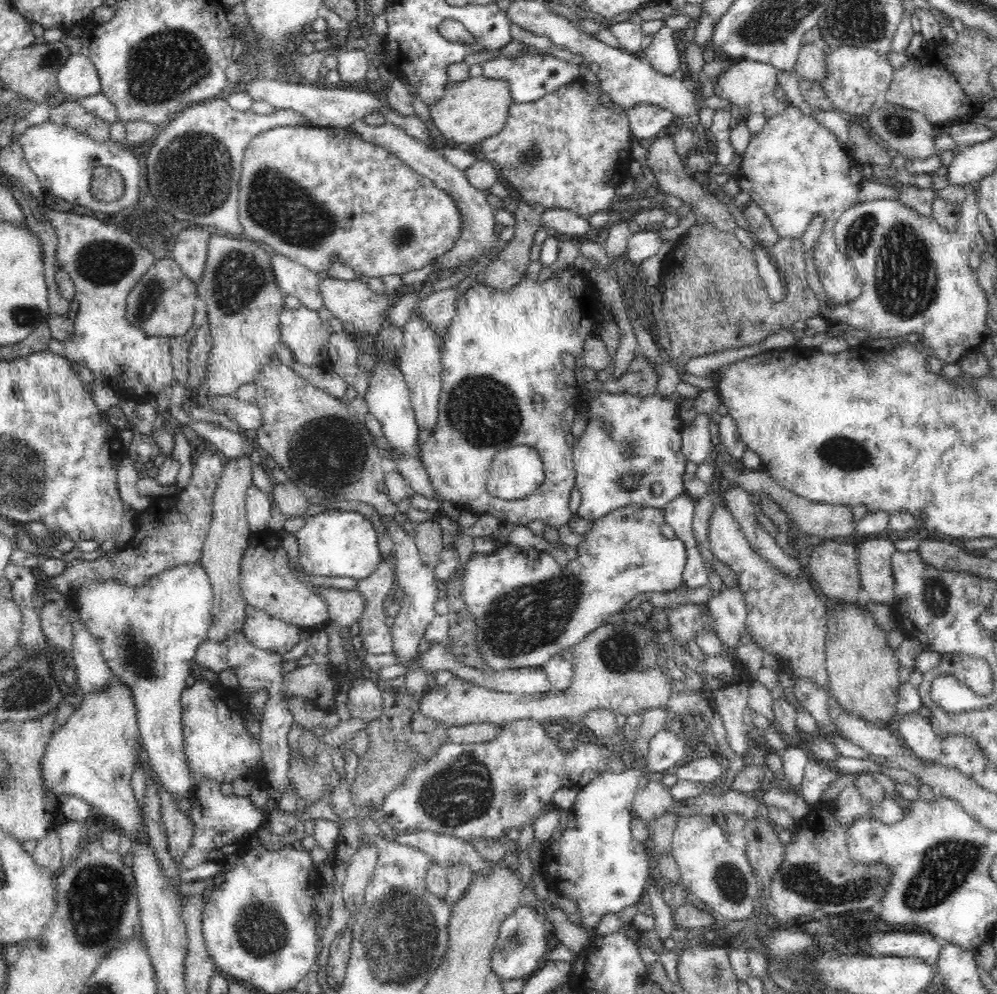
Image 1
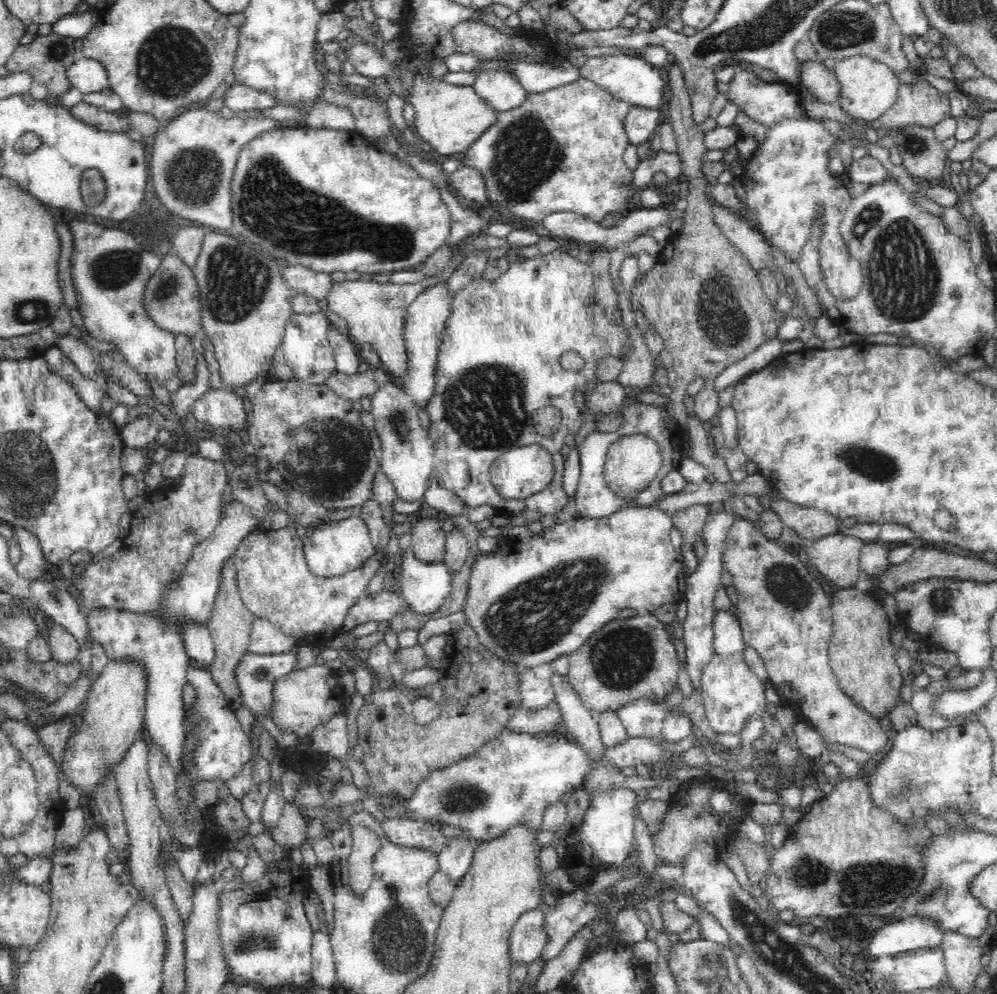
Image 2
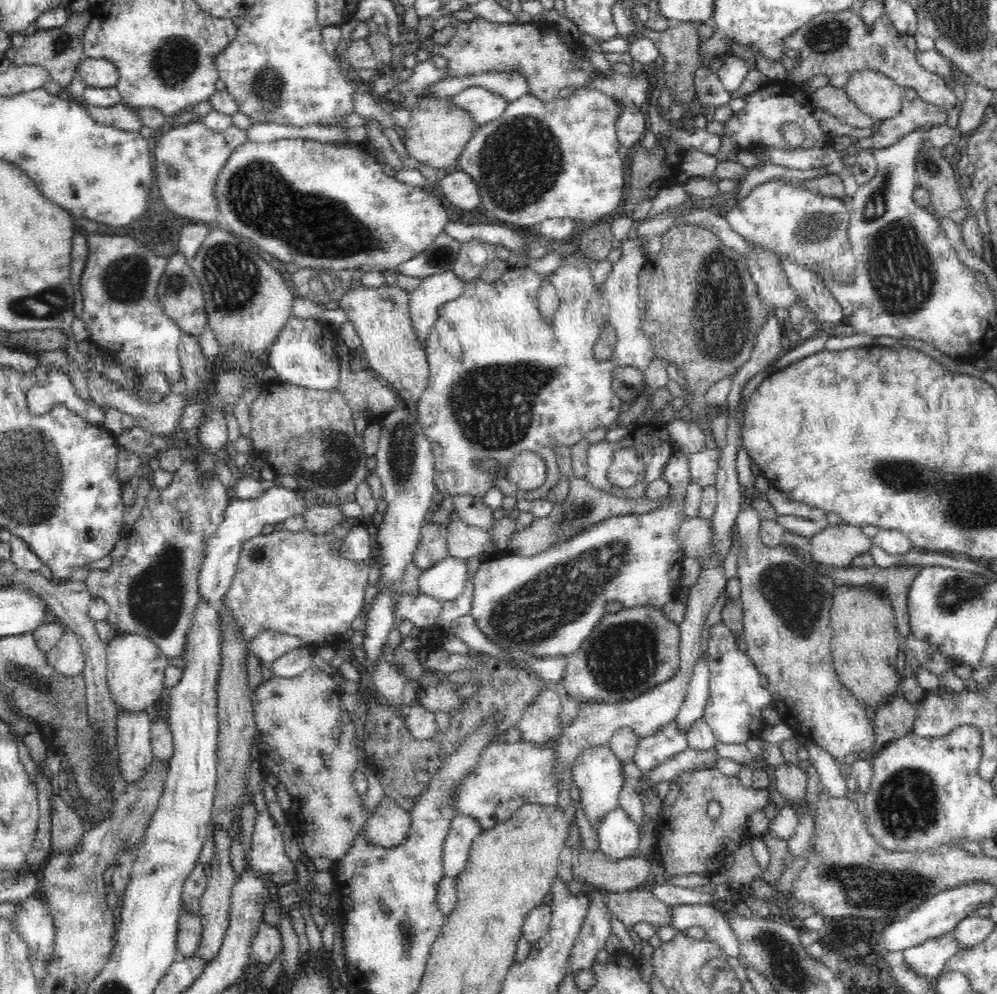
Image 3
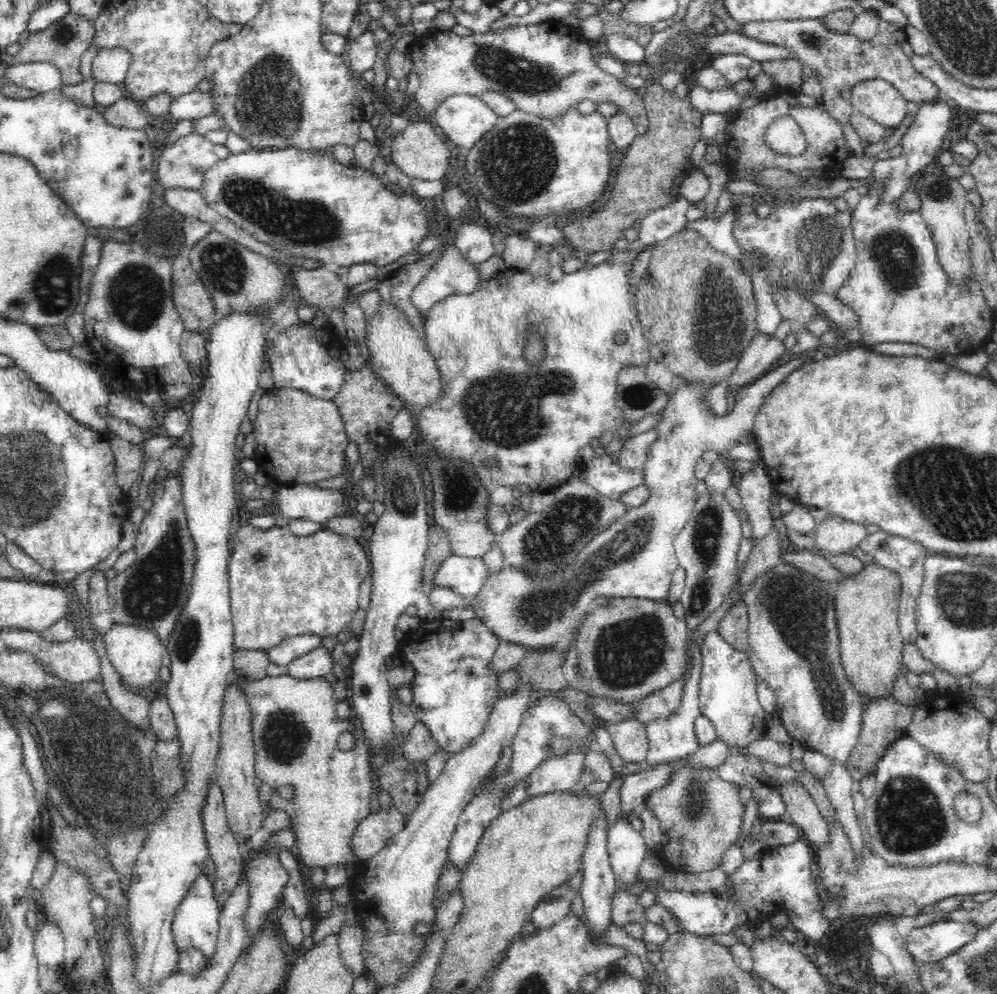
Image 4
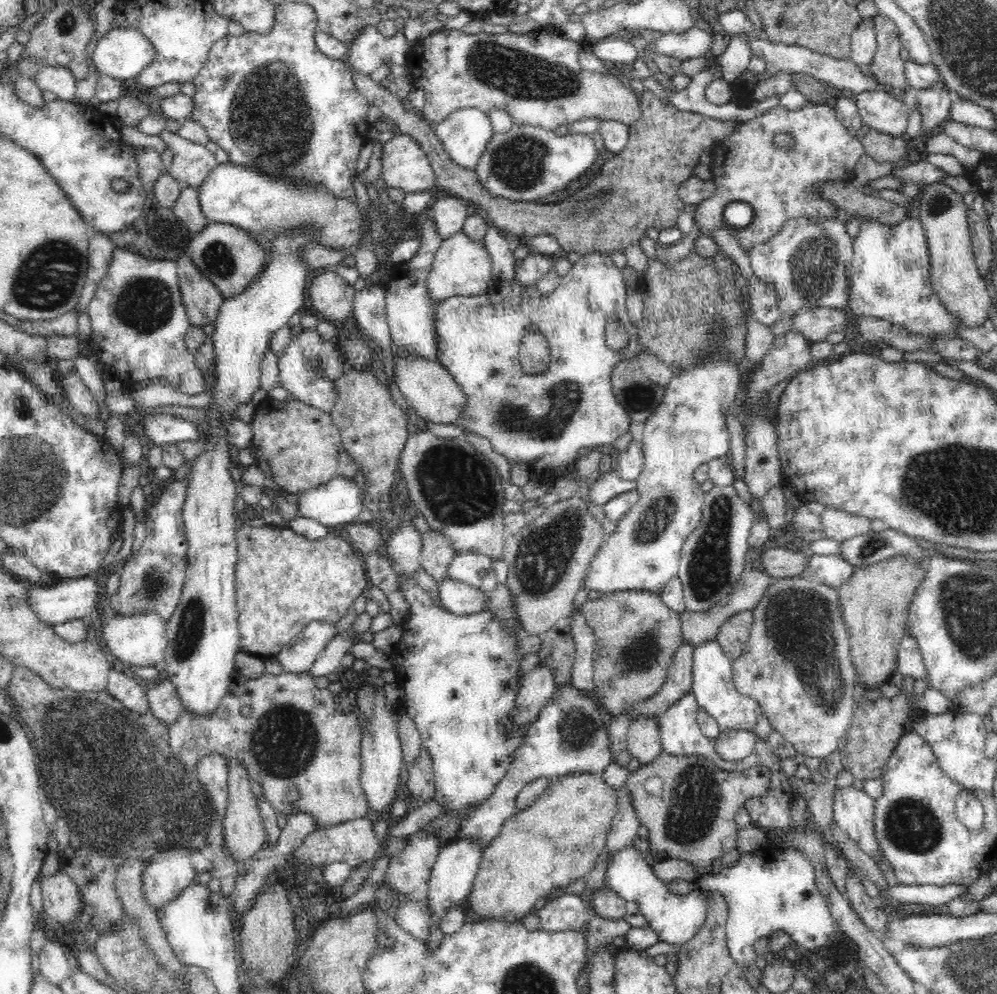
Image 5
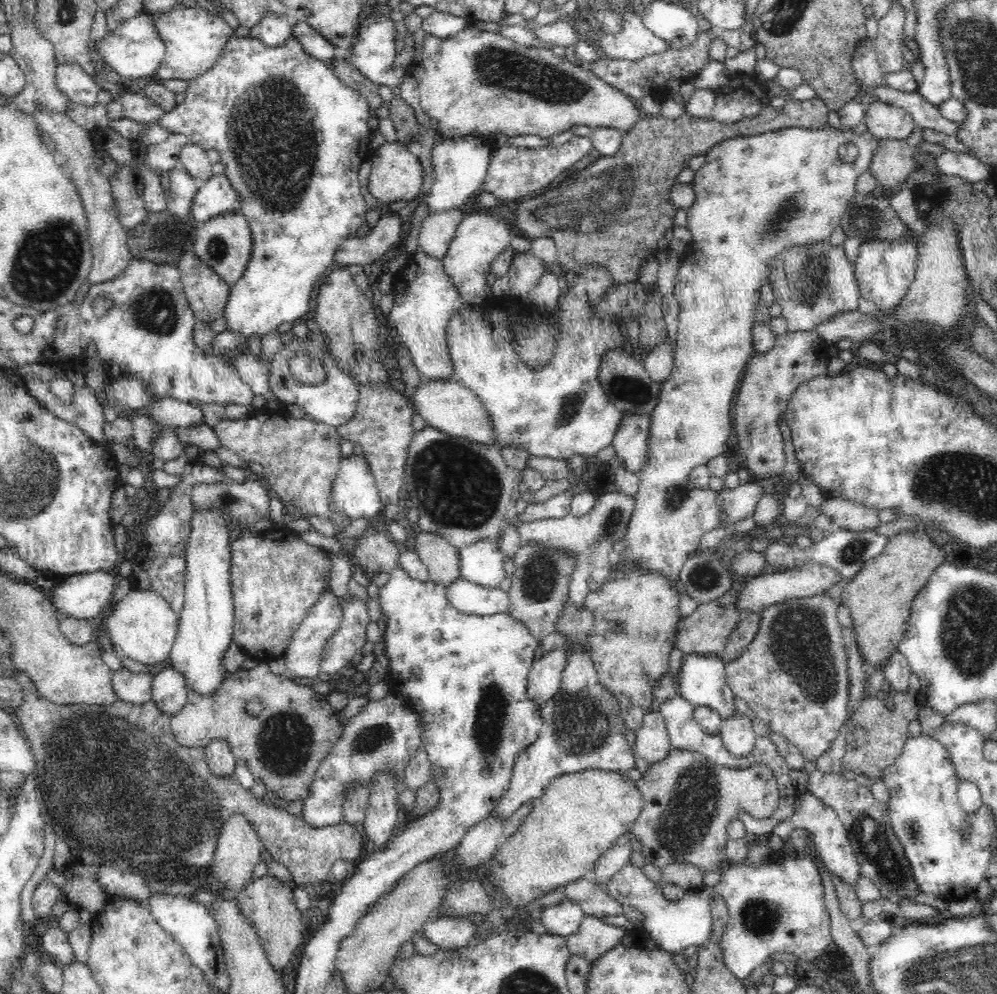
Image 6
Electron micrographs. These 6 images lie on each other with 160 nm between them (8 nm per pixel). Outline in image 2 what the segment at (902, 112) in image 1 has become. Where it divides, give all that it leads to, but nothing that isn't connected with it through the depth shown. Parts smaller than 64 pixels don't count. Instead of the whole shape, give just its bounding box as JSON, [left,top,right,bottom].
[887,124,947,185]

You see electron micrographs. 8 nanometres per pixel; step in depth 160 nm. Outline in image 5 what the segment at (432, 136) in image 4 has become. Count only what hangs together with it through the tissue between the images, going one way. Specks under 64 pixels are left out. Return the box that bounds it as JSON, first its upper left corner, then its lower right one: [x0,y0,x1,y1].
[379,134,434,193]

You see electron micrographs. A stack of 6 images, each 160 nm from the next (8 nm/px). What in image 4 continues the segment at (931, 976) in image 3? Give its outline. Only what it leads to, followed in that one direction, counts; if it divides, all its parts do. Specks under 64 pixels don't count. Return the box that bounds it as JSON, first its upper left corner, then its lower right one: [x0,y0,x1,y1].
[905,921,978,965]

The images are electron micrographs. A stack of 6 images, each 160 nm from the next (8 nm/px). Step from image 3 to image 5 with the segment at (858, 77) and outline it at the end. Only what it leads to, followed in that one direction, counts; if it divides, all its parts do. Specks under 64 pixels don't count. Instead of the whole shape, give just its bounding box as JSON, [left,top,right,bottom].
[854,89,910,137]

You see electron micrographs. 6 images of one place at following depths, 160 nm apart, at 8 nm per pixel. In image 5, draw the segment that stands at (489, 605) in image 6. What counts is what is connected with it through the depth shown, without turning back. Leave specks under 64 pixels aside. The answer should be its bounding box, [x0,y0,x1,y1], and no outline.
[438,578,486,616]

